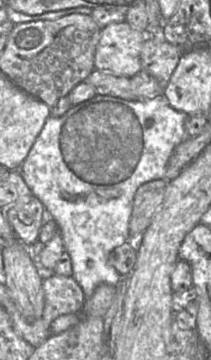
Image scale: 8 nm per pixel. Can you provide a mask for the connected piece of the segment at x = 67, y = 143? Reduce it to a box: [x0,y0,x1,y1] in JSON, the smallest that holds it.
[17,95,189,298]

